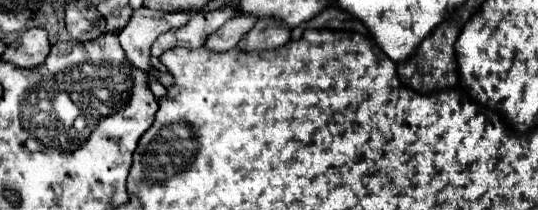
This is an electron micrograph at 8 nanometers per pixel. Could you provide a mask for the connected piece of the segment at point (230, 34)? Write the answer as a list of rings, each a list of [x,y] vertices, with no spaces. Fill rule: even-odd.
[[[233,16],[215,34],[211,34],[205,48],[209,48],[209,50],[233,50],[237,46],[237,42],[243,38],[243,34],[247,34],[251,30],[251,26],[255,26],[255,18],[235,18]]]

